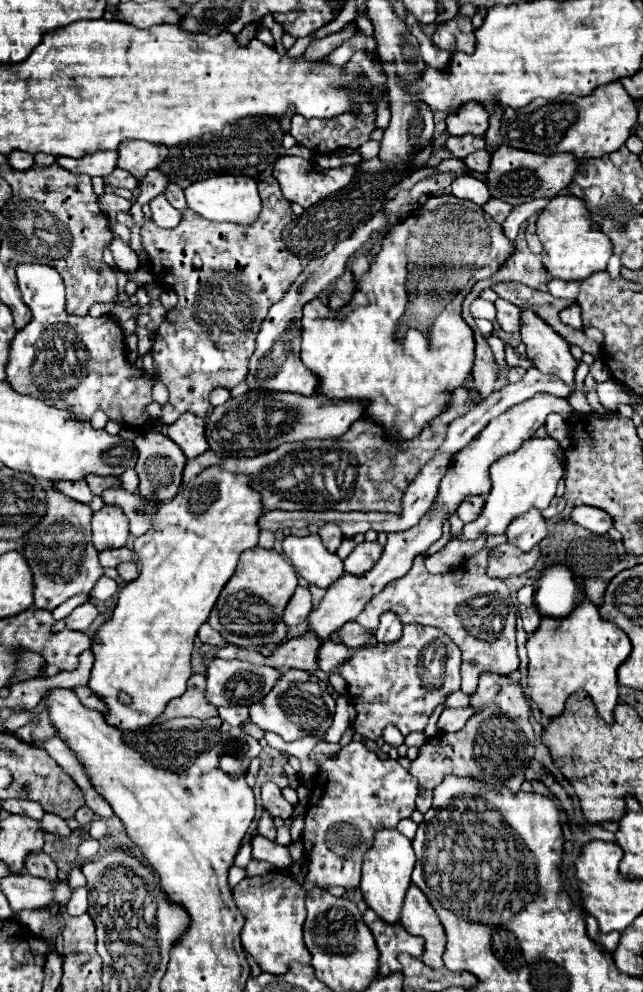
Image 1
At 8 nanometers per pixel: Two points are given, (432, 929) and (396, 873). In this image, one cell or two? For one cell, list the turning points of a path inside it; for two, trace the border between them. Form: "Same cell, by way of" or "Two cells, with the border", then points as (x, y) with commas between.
Two cells, with the border (399, 923), (402, 913), (402, 906), (406, 897), (406, 892), (408, 891), (408, 888), (410, 887), (411, 883)

